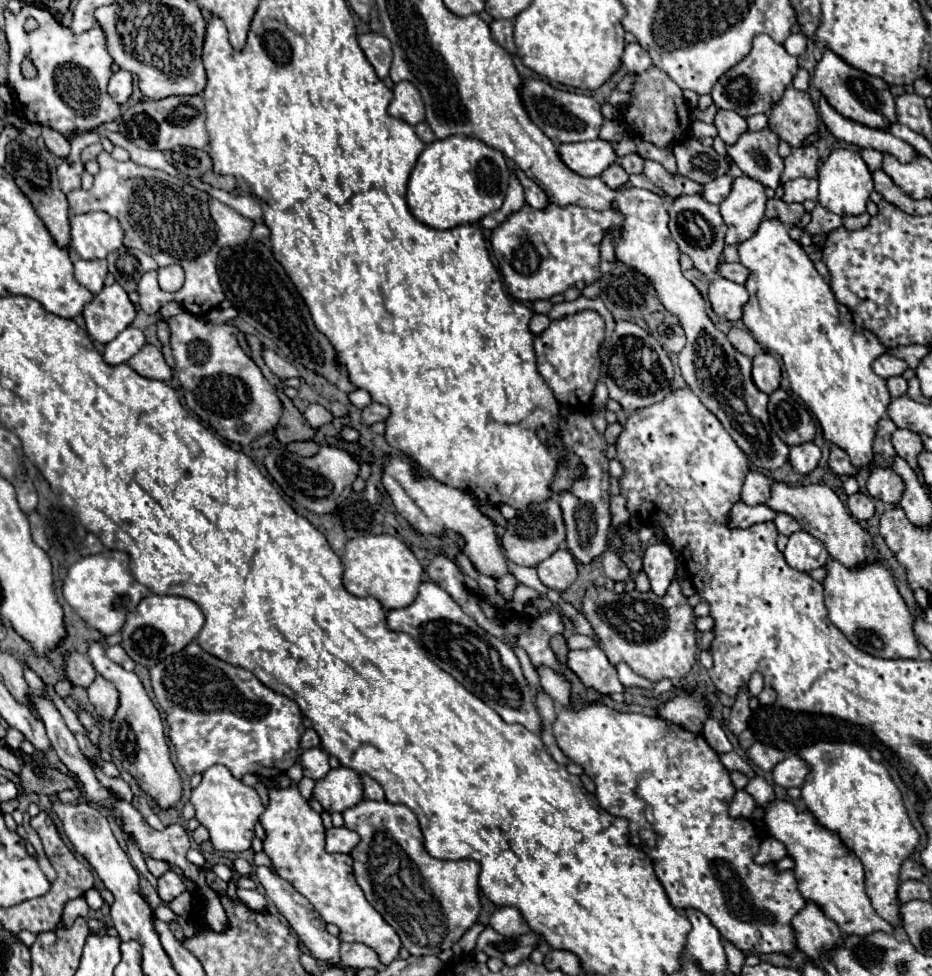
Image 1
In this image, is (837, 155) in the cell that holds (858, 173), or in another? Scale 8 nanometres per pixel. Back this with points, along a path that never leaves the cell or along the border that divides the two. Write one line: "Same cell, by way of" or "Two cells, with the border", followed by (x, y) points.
Same cell, by way of (857, 167)

